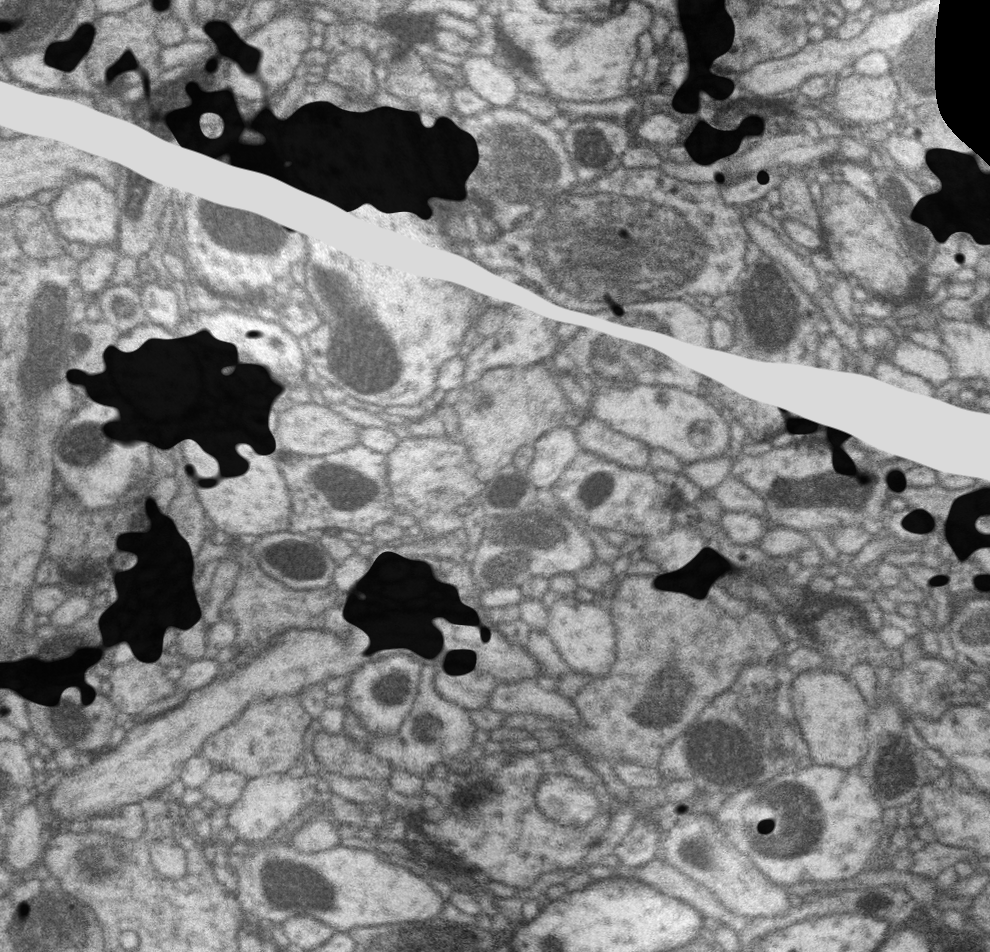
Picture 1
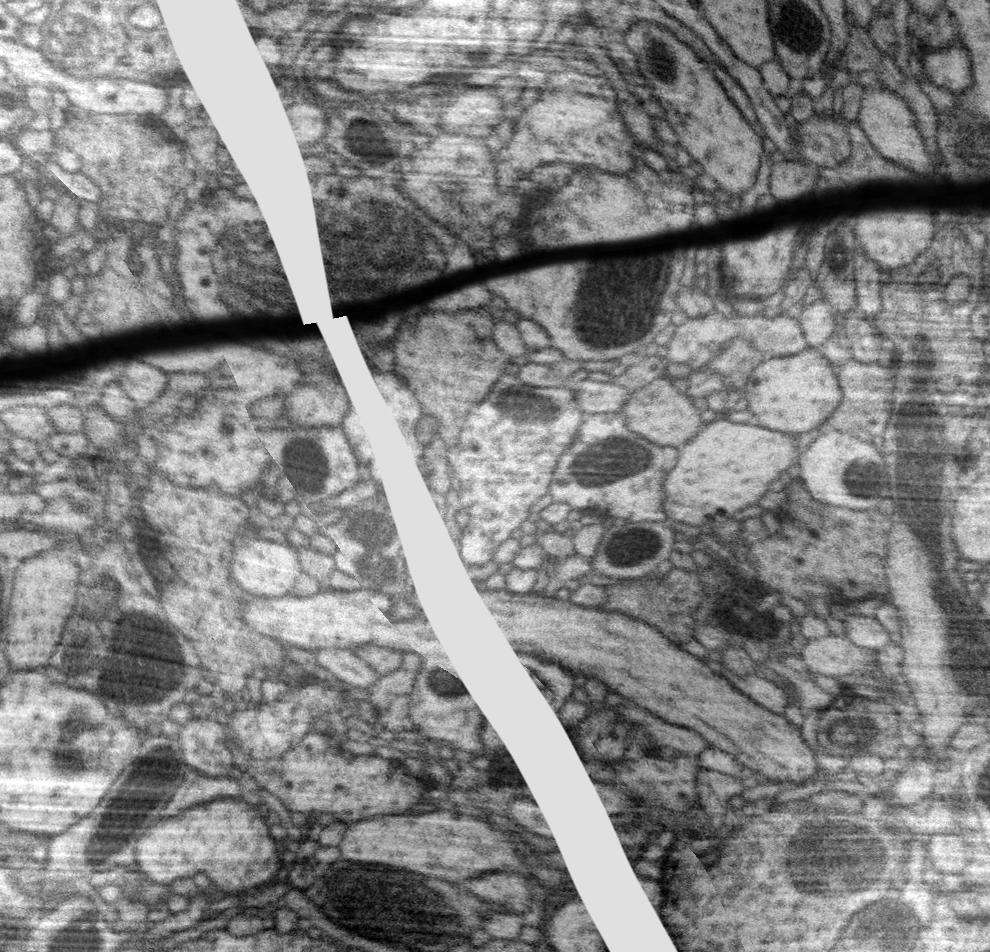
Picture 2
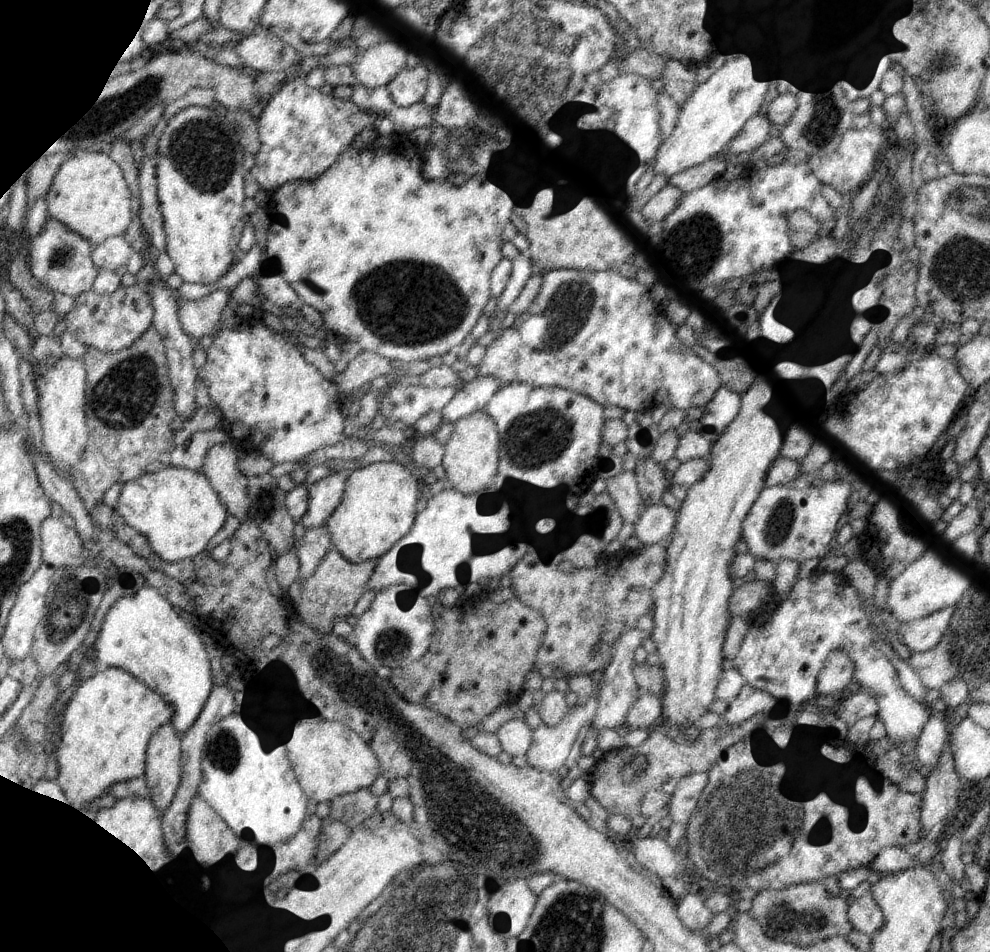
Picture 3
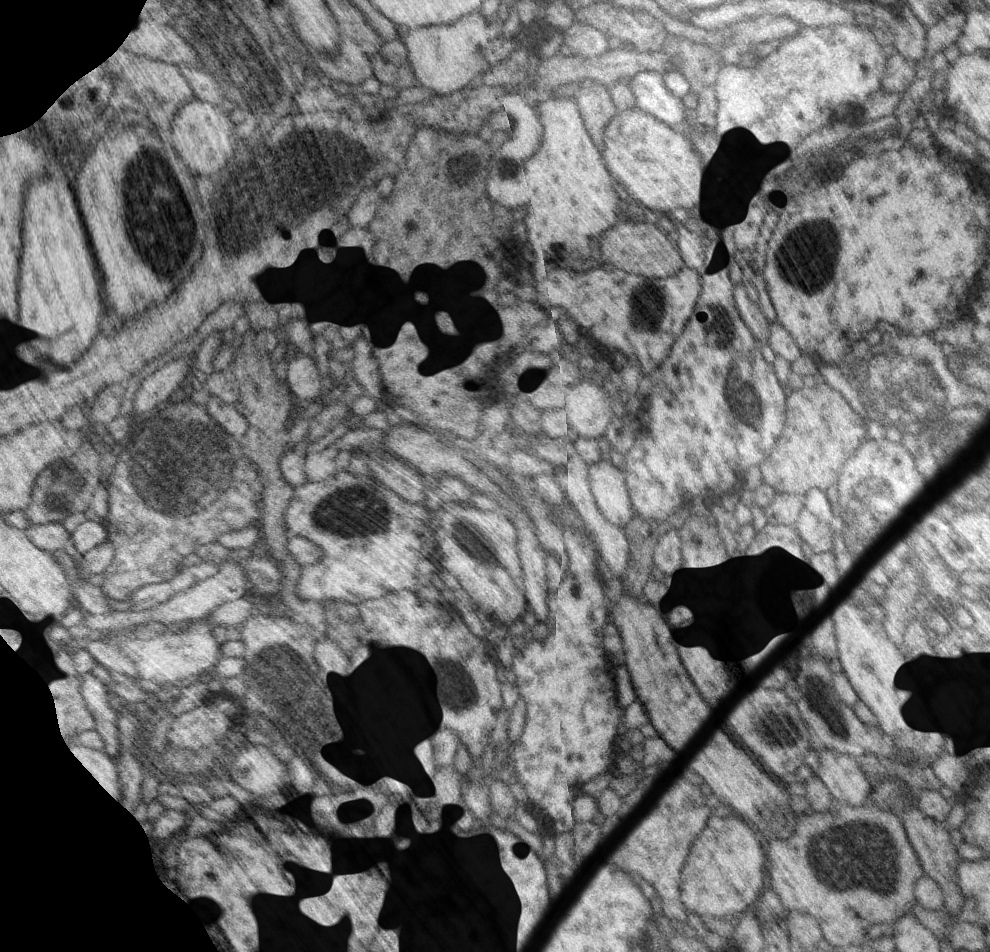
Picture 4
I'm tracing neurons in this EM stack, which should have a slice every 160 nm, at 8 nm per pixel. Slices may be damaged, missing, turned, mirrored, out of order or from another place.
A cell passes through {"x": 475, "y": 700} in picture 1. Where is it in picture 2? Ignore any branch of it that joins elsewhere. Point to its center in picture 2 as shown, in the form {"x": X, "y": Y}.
{"x": 382, "y": 661}

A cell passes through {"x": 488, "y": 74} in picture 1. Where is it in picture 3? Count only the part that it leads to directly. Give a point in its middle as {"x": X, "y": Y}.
{"x": 376, "y": 66}

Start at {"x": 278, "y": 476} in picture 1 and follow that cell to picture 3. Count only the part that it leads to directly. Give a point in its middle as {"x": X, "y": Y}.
{"x": 458, "y": 539}

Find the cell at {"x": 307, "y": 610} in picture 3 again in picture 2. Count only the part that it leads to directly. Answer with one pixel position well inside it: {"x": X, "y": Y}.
{"x": 867, "y": 391}

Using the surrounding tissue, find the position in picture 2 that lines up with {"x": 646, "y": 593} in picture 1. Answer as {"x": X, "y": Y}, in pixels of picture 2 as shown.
{"x": 213, "y": 509}

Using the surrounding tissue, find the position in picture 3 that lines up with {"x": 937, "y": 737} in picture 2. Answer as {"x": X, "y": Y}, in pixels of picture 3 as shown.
{"x": 575, "y": 844}

